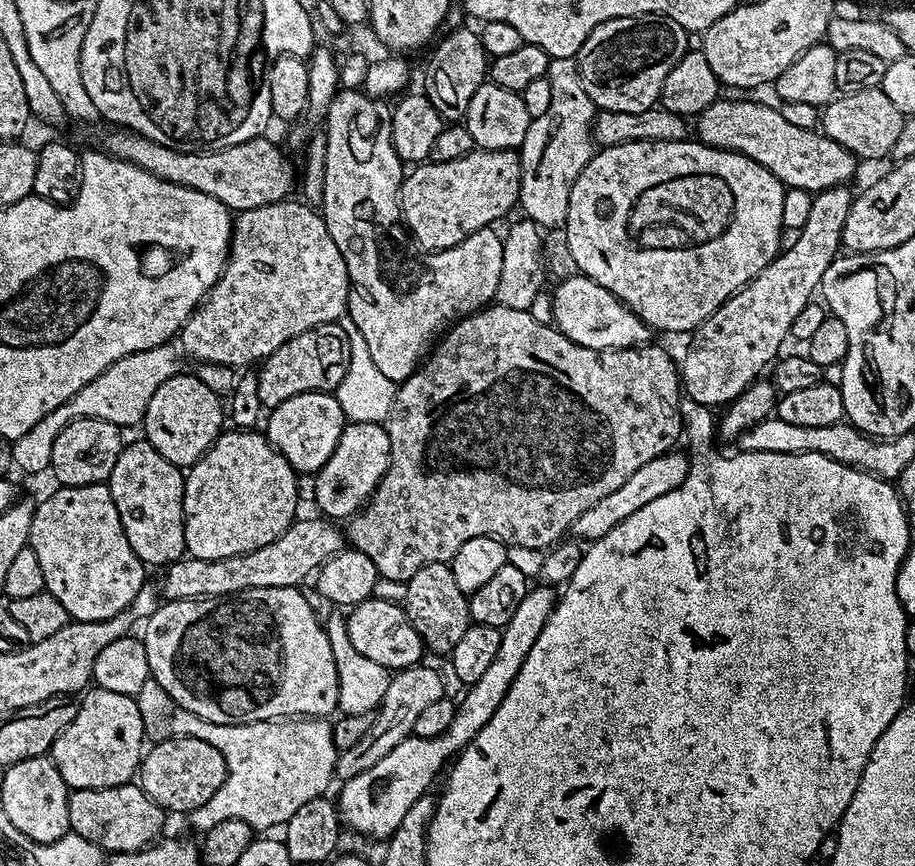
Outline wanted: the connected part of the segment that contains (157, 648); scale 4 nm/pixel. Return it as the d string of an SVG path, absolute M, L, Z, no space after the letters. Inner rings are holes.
M267 588L266 590L242 590L233 596L215 596L209 600L169 600L161 603L160 608L147 620L143 621L142 639L146 646L146 662L150 662L150 676L170 694L173 704L178 708L198 714L206 722L219 724L253 724L263 720L281 718L328 718L337 711L339 702L338 670L335 669L334 656L330 642L324 632L321 617L316 617L312 604L295 588Z

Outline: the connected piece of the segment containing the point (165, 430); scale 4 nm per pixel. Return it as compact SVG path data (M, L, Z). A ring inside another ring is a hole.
M194 374L184 375L172 376L154 390L154 398L150 398L142 421L143 439L152 444L162 458L177 466L191 466L200 459L226 424L226 412L218 393Z

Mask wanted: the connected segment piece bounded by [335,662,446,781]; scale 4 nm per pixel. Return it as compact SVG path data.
M421 662L412 668L399 669L391 677L385 697L374 712L370 730L366 730L366 734L362 734L362 738L354 742L354 746L343 749L337 755L335 775L341 781L362 774L362 770L370 770L374 762L382 762L382 758L386 758L386 754L390 754L390 750L394 750L398 742L412 735L412 727L415 720L422 714L422 710L427 710L434 702L445 699L443 678L426 665L427 663Z

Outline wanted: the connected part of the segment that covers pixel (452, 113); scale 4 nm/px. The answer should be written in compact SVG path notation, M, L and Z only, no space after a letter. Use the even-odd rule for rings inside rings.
M453 27L448 30L452 32L445 31L435 41L436 49L433 50L432 57L428 60L428 69L424 72L423 95L428 97L434 110L438 110L438 114L446 122L463 121L470 106L470 98L474 98L474 90L478 90L478 86L486 82L490 72L490 57L484 51L479 31L472 29L471 32L464 27Z

